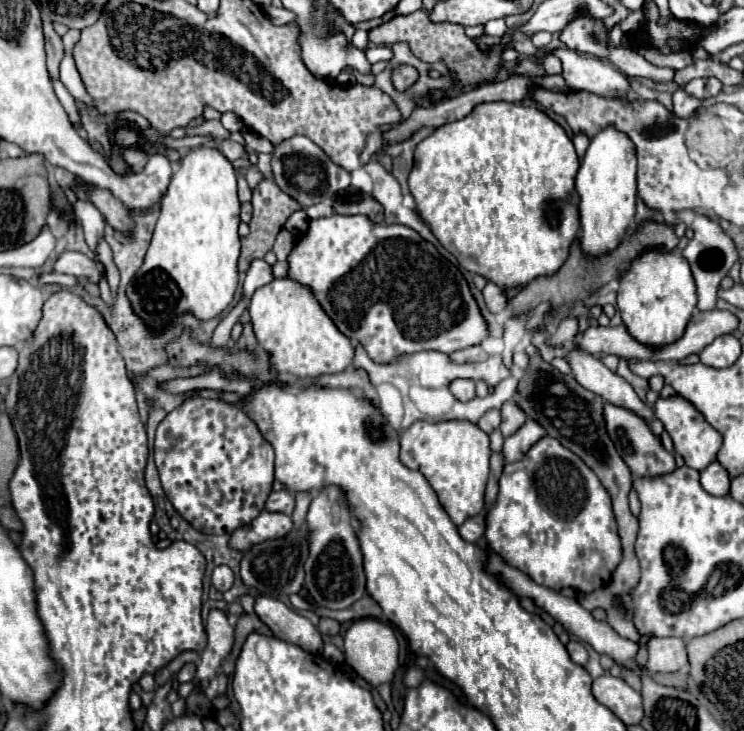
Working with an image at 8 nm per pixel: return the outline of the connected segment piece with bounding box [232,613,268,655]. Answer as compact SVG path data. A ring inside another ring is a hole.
M244 613L238 623L236 623L236 631L234 631L234 649L232 649L232 655L238 655L242 643L246 641L246 637L250 633L268 633L266 625L254 615L254 613Z

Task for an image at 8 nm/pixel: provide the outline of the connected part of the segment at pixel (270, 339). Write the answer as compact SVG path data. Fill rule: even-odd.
M274 279L256 289L250 299L250 319L258 347L270 353L272 367L280 375L296 375L300 379L314 379L326 373L340 373L354 361L354 347L350 339L338 331L334 321L320 307L312 289L290 279Z

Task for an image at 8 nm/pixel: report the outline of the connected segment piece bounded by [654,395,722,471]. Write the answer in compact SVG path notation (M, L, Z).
M674 395L674 399L662 399L660 397L654 405L654 413L664 423L664 429L670 433L670 437L674 441L676 453L682 455L682 459L686 461L688 467L692 467L696 471L702 471L704 467L708 467L716 459L716 453L722 445L722 437L714 427L710 427L706 423L702 413L698 413L692 403L688 403L680 395Z

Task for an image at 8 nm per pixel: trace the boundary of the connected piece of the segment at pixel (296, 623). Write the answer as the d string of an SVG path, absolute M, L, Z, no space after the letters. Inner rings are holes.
M262 595L256 599L254 613L272 629L278 639L294 643L310 653L322 653L324 643L318 629L282 601Z

